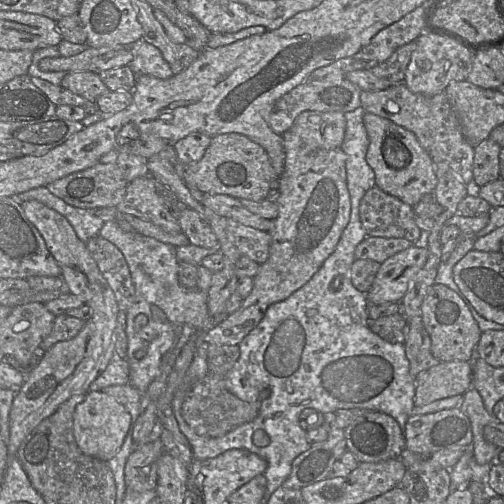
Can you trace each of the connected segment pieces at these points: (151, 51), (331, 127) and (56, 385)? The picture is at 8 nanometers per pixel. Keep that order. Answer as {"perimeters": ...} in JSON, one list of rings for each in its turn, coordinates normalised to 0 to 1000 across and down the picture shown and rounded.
{"perimeters":[[[[278,77],[258,93],[268,113],[254,131],[268,145],[270,157],[284,147],[317,157],[333,157],[345,149],[337,129],[310,91]]],[[[597,222],[573,256],[587,266],[603,290],[623,298],[677,294],[683,278],[687,238],[679,222]]],[[[73,397],[44,403],[44,413],[54,435],[73,452],[83,466],[91,488],[121,534],[121,552],[133,579],[161,589],[169,603],[183,615],[183,627],[169,639],[165,653],[143,673],[111,681],[87,698],[73,720],[50,740],[50,756],[32,778],[18,819],[20,865],[14,877],[16,915],[30,907],[42,879],[54,863],[87,831],[103,823],[117,806],[147,784],[171,782],[183,758],[210,732],[228,708],[226,655],[232,647],[236,621],[228,583],[204,550],[190,518],[177,500],[171,482],[153,468],[137,438],[109,417],[93,411]]]]}

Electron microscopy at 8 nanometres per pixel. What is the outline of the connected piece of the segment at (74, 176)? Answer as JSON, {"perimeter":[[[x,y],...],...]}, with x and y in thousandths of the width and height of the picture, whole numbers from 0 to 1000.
{"perimeter":[[[196,319],[187,329],[147,341],[119,353],[91,371],[131,403],[165,415],[194,417],[208,411],[232,411],[250,387],[254,361],[232,323]]]}

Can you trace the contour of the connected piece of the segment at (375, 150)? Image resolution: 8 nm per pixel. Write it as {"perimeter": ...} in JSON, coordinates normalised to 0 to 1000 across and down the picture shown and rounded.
{"perimeter":[[[722,222],[720,244],[732,274],[724,317],[744,347],[744,369],[821,411],[867,367],[861,323],[821,264],[778,240]]]}

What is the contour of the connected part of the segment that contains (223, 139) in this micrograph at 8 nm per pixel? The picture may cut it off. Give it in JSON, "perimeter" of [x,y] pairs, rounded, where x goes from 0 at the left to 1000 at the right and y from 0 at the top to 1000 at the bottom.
{"perimeter":[[[474,264],[421,272],[401,315],[369,329],[367,343],[371,357],[405,385],[440,385],[500,399],[534,393],[550,375],[556,351],[528,300],[512,284]]]}

